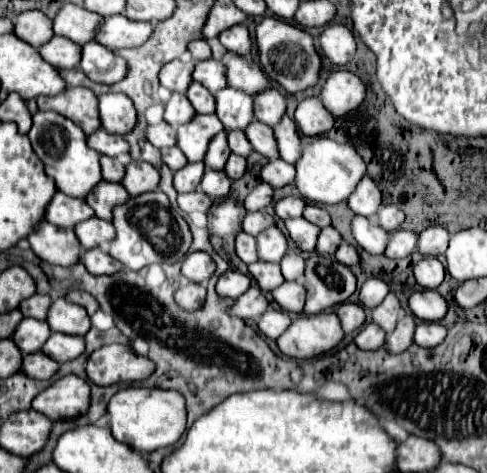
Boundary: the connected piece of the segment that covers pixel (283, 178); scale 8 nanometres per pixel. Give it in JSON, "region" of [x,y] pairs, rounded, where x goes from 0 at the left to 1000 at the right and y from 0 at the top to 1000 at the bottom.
{"region":[[[554,338],[538,355],[538,381],[550,385],[559,397],[579,397],[604,385],[604,351],[579,338]]]}

